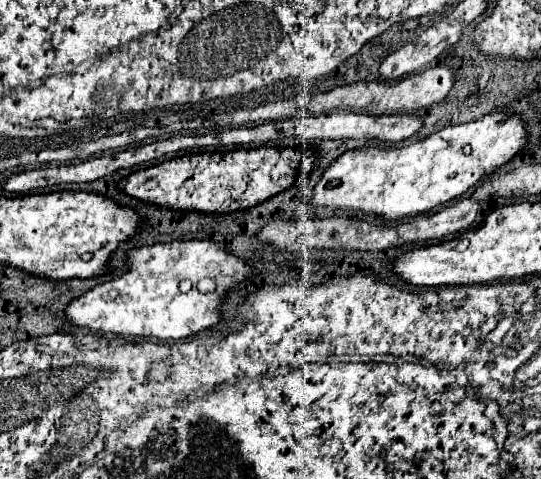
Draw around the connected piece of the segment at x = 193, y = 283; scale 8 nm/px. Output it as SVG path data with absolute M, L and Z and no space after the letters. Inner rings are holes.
M172 241L136 247L126 253L126 271L122 277L100 283L72 299L64 317L74 327L100 333L154 337L162 341L184 339L216 325L220 321L216 309L220 297L250 273L250 265L212 241ZM204 277L216 281L218 293L198 291L198 281Z

